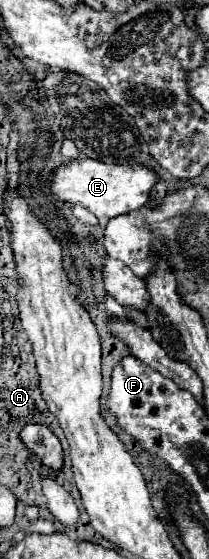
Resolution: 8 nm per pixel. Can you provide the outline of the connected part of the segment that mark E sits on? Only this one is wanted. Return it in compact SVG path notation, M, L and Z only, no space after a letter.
M78 159L54 171L50 189L62 201L70 205L80 203L90 209L100 223L106 223L112 217L144 207L150 201L150 191L156 181L156 173L146 165L108 165L96 159Z

